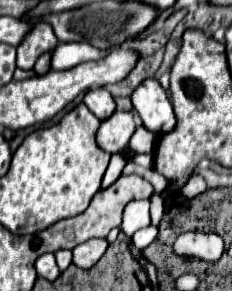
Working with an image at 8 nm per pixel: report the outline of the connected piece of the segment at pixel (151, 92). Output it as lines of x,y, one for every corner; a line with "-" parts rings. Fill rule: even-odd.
154,77
144,79
144,83
136,87
136,91
132,93
132,105
142,117
146,129
154,133
168,133
174,129
176,119
174,119
172,103

